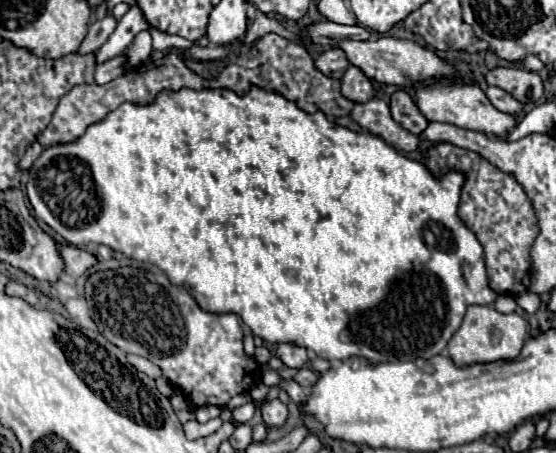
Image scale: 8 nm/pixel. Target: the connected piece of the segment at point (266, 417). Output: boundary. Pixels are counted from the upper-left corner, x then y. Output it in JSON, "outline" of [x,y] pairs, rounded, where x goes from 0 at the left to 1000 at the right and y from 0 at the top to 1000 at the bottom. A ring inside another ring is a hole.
{"outline":[[[502,879],[495,883],[480,883],[469,892],[469,914],[473,914],[473,932],[480,940],[509,940],[516,927],[516,892],[505,887]]]}

